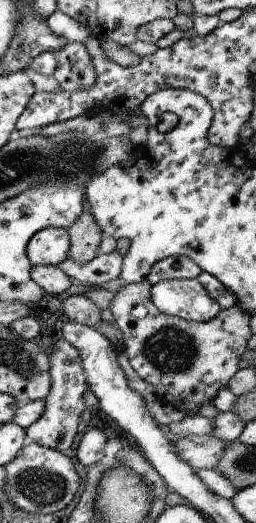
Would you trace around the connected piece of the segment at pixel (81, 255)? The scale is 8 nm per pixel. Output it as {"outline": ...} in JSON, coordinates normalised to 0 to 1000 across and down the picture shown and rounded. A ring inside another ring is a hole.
{"outline":[[[332,402],[324,411],[262,438],[273,446],[273,491],[301,505],[344,505],[383,488],[398,444],[359,409]]]}

